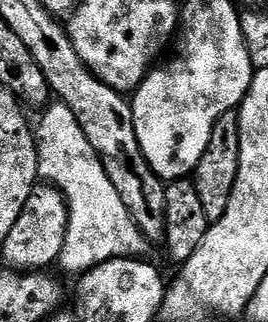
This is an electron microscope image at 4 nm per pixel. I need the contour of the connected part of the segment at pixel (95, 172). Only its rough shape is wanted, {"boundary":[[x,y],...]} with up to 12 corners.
{"boundary":[[73,110],[35,127],[37,173],[69,206],[59,267],[148,256]]}

